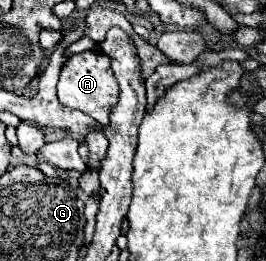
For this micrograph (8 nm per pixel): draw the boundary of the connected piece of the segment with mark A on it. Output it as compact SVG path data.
M87 50L87 52L71 56L69 62L61 70L61 78L57 86L59 86L59 102L63 106L71 110L81 110L93 116L99 124L107 126L111 110L115 102L119 100L119 88L117 88L117 82L111 70L111 60L107 58L107 54Z

